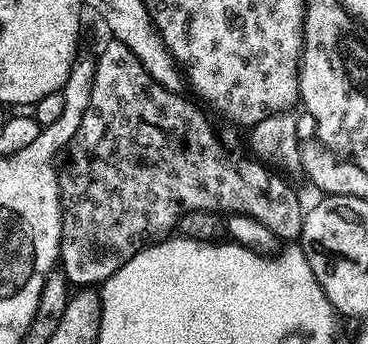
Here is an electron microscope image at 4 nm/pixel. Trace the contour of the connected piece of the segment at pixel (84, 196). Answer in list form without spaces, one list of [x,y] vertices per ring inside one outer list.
[[[113,38],[107,39],[107,41],[107,44],[102,48],[102,53],[97,53],[98,65],[96,66],[96,78],[92,82],[90,105],[84,114],[84,122],[80,122],[78,132],[73,140],[70,141],[68,149],[70,165],[64,168],[64,175],[60,180],[60,187],[62,189],[60,268],[61,271],[65,272],[66,277],[70,279],[71,285],[101,285],[102,281],[109,278],[112,274],[116,274],[116,270],[120,270],[120,266],[124,266],[124,262],[131,260],[137,252],[150,247],[151,244],[158,244],[161,240],[167,239],[177,229],[180,217],[188,214],[188,210],[208,210],[209,212],[217,212],[219,214],[229,214],[232,212],[248,214],[252,218],[256,218],[256,222],[268,226],[268,230],[272,230],[272,234],[276,234],[279,241],[297,241],[302,235],[304,204],[301,204],[280,181],[273,180],[265,172],[267,169],[257,159],[241,160],[238,156],[229,156],[226,153],[225,146],[218,141],[218,136],[214,133],[213,126],[192,105],[185,104],[181,100],[183,97],[179,93],[164,90],[164,86],[157,84],[148,74],[148,70],[144,70],[144,66],[140,66],[136,54],[132,54],[132,50],[128,50],[128,46],[124,46],[120,41]]]

